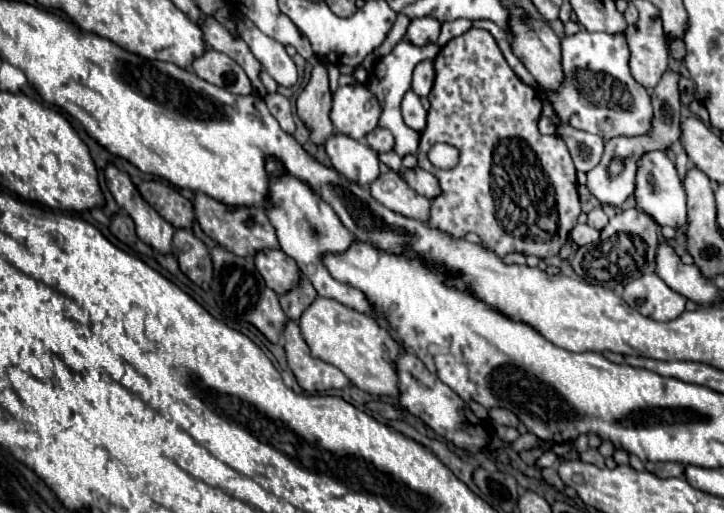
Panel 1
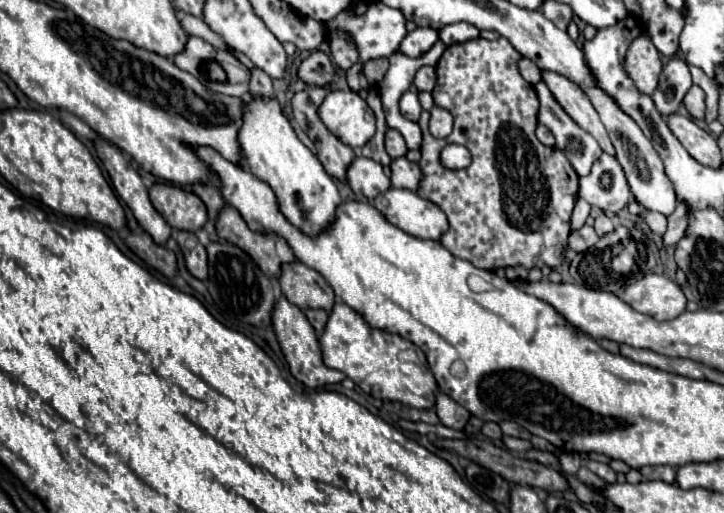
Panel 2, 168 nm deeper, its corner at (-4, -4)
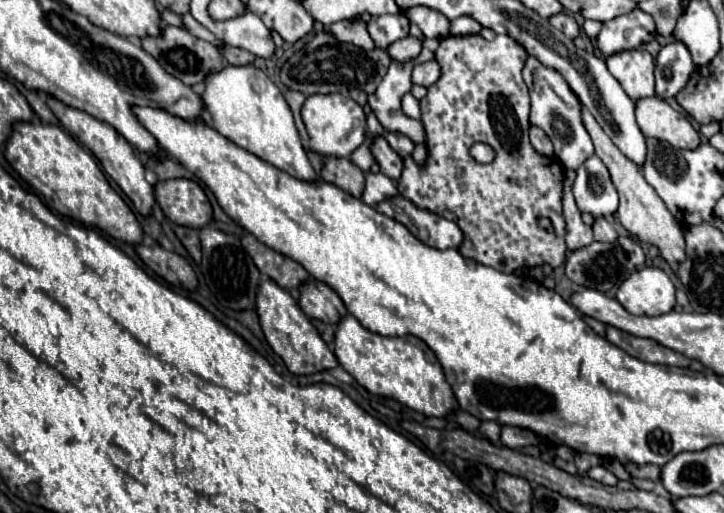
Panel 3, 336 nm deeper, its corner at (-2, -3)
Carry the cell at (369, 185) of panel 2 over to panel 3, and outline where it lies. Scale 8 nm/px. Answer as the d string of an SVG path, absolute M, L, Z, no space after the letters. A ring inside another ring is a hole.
M367 173L365 175L365 191L363 201L371 207L375 207L379 201L391 199L397 195L397 185L393 179L381 175L381 173Z

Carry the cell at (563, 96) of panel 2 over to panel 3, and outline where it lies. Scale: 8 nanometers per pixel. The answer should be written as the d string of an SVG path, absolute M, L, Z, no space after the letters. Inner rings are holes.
M583 107L583 121L585 127L589 129L589 135L593 139L595 145L595 155L607 165L613 185L619 193L619 223L635 237L639 237L643 243L655 245L659 249L659 255L667 261L667 263L683 263L685 261L685 237L683 237L683 227L677 223L677 219L669 213L669 209L665 207L665 203L661 201L661 197L655 193L655 189L645 181L643 171L639 169L639 165L635 165L633 161L629 161L619 149L617 145L605 135L605 131L601 129L601 125L595 121L595 117Z

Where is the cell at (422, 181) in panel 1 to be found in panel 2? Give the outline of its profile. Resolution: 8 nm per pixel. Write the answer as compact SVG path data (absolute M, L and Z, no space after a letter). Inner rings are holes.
M397 158L391 162L391 172L393 172L393 186L399 188L409 188L413 192L419 190L423 172L415 162L409 162L407 158Z

